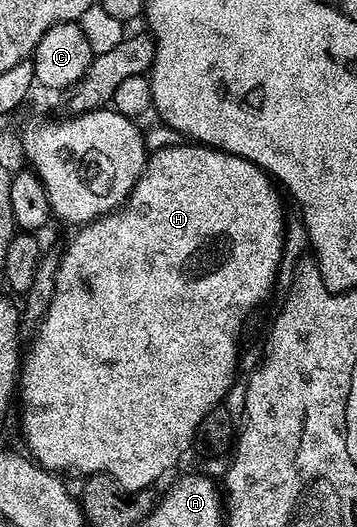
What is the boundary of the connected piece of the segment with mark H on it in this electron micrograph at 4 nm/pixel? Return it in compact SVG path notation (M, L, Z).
M177 141L174 147L161 147L157 152L150 154L145 160L143 173L137 179L137 184L133 186L133 192L126 197L125 202L112 211L109 215L95 220L93 223L86 223L76 232L77 235L65 247L65 252L61 251L60 263L57 266L57 276L54 281L54 295L50 299L49 308L39 323L35 334L32 336L33 344L29 347L29 352L24 352L19 368L19 403L21 399L21 435L25 438L28 454L32 456L38 467L44 467L46 471L54 473L80 473L88 477L98 473L110 475L113 480L123 489L134 493L145 493L150 490L149 486L156 481L160 475L165 475L181 459L181 454L189 447L189 442L193 439L193 434L198 434L201 423L209 415L214 407L224 400L226 393L234 390L235 383L233 378L237 375L237 342L241 339L241 330L245 327L245 318L252 313L253 307L257 307L273 291L273 282L277 279L277 270L281 267L281 258L285 255L285 211L281 208L281 199L277 196L278 188L274 180L259 165L247 161L238 155L232 155L226 151L221 151L217 147L207 147L196 141Z

